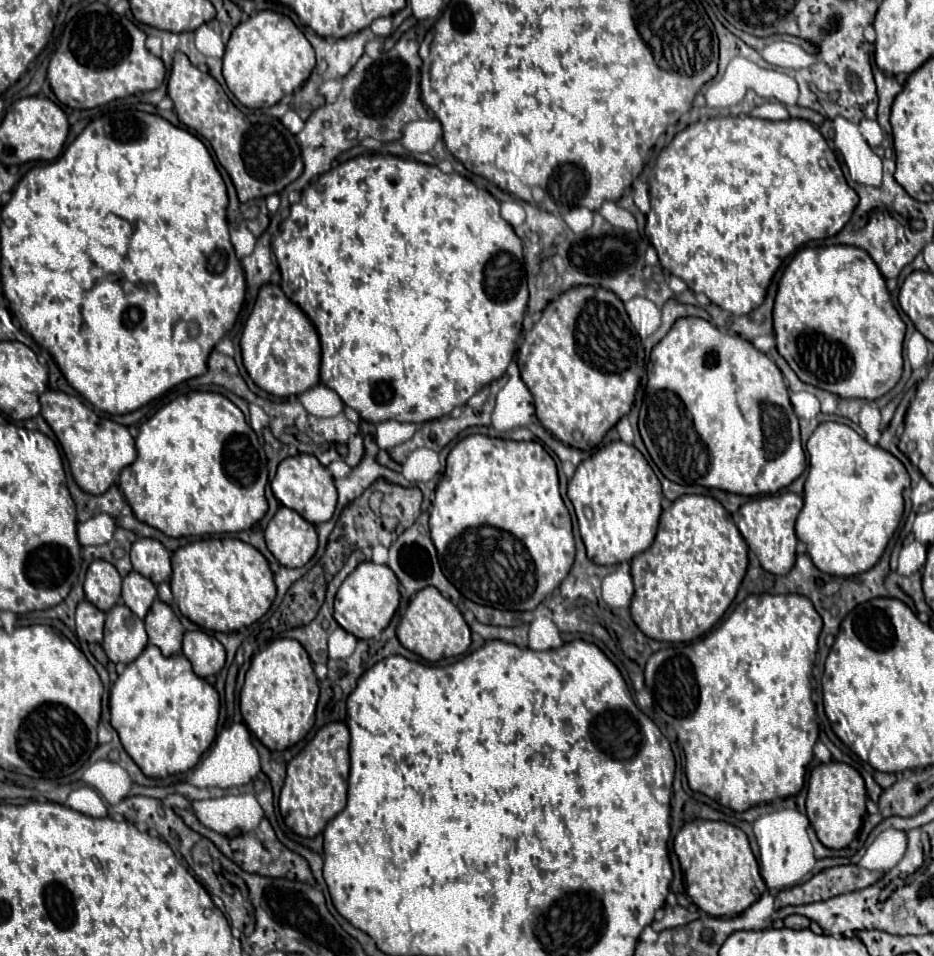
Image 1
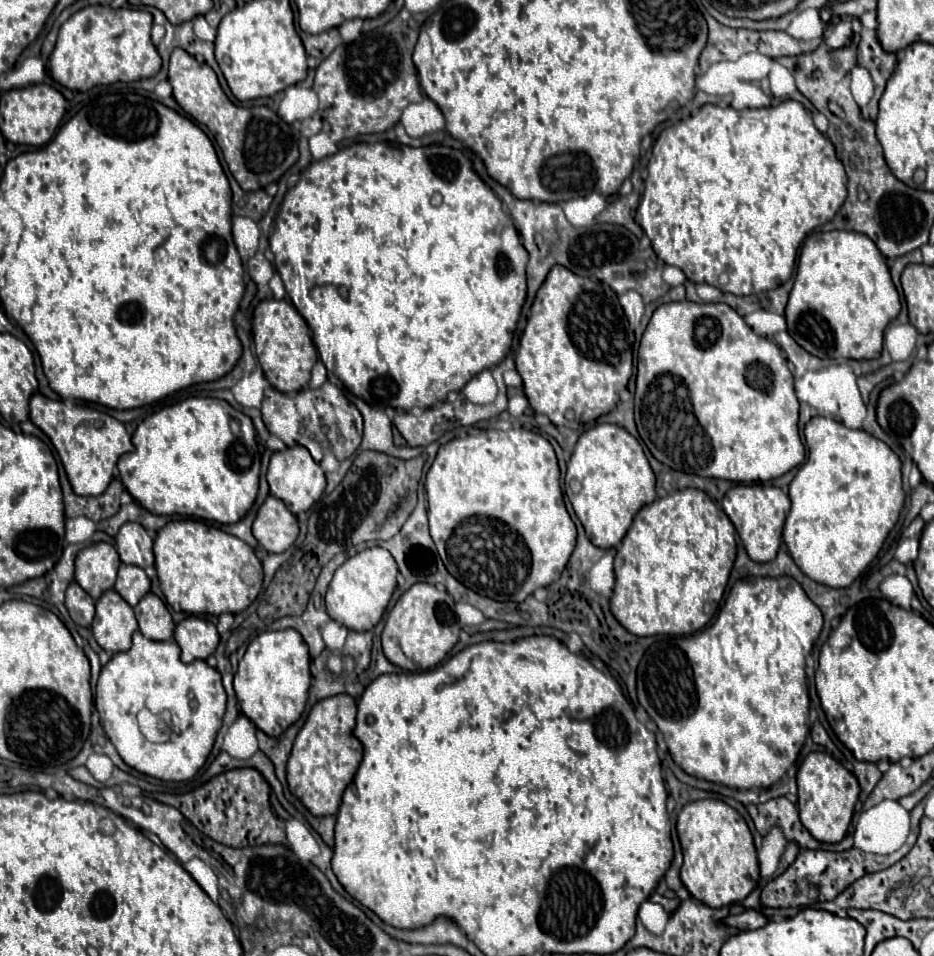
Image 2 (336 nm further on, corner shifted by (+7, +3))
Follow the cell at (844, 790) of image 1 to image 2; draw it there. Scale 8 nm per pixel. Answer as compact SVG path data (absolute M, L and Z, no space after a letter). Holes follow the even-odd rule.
M811 752L797 772L799 786L799 818L811 836L819 842L841 842L849 830L853 806L859 798L859 782L853 772L843 768L833 756L825 752Z

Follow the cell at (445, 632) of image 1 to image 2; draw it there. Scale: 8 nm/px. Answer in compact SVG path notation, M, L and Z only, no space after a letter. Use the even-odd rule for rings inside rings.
M413 584L393 606L383 628L383 654L385 658L409 672L423 672L435 668L459 640L459 620L455 616L453 598L435 588L433 584Z

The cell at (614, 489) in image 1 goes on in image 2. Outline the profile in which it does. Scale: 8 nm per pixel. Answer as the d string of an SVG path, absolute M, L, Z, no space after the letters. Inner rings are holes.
M597 424L583 432L575 444L573 456L567 462L565 494L589 540L599 548L613 548L623 540L633 516L655 500L655 474L637 438L617 424ZM573 480L579 482L579 490L571 488Z

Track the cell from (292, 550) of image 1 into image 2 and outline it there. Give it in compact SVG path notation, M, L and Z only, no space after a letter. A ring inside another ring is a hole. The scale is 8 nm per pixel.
M267 496L267 500L259 506L253 536L267 552L285 552L297 538L299 524L297 518L289 512L283 500L275 496Z

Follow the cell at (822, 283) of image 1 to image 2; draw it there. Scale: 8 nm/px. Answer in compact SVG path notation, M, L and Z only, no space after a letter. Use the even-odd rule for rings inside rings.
M849 230L807 236L785 310L787 330L797 344L819 358L877 358L883 348L883 330L899 310L901 300L887 260L869 236Z

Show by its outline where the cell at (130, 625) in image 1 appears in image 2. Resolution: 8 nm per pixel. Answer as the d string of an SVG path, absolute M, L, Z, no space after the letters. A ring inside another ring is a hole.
M115 590L105 592L95 604L93 636L103 650L123 652L131 646L131 634L137 630L133 608L121 600Z

